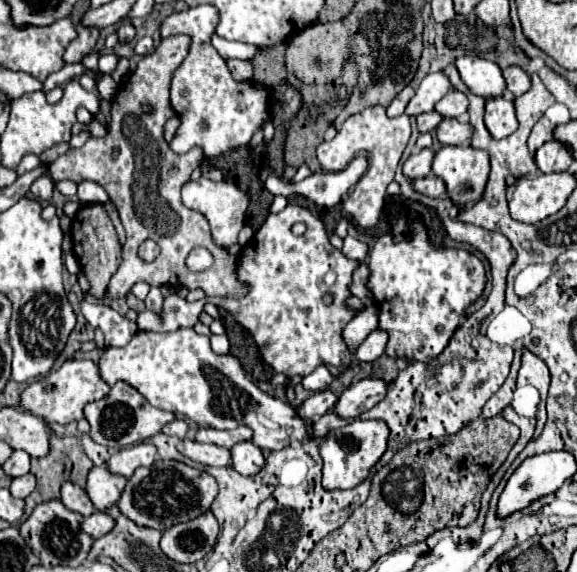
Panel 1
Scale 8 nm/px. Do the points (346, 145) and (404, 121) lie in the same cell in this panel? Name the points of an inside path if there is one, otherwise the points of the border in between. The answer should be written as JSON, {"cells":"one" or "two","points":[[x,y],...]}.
{"cells":"one","points":[[351,145]]}

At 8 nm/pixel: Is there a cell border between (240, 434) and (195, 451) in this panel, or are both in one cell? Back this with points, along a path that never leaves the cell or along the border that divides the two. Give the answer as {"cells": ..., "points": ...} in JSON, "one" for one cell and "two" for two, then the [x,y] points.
{"cells":"two","points":[[193,437],[196,442],[217,444],[218,446],[223,446],[224,448],[230,449]]}

